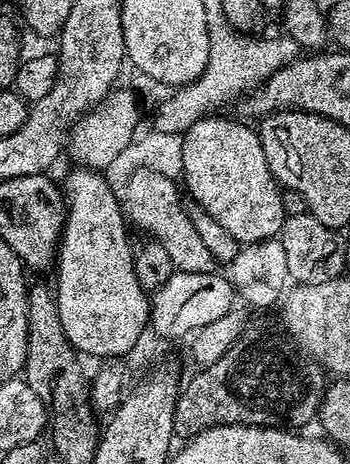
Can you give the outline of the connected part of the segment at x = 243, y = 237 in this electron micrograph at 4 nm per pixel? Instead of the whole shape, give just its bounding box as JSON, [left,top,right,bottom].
[180,113,288,245]

